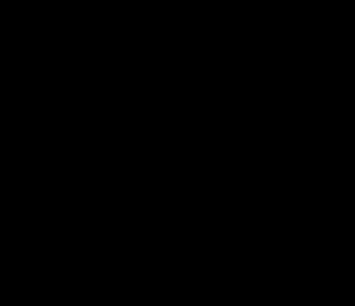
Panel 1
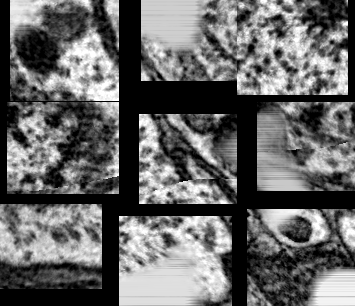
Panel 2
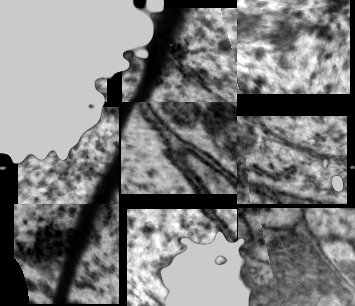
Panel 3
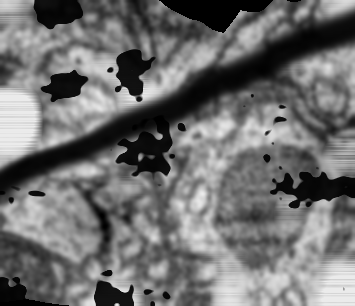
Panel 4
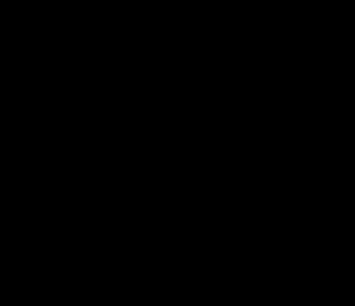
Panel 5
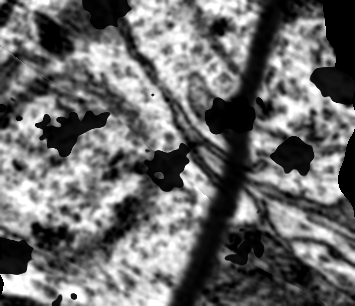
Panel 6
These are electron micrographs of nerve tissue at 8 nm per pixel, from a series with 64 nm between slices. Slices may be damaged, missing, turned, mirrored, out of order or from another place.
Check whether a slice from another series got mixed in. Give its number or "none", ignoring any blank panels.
4

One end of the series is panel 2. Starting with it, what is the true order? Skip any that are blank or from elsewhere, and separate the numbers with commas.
2, 6, 3

